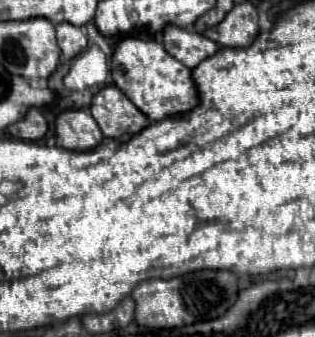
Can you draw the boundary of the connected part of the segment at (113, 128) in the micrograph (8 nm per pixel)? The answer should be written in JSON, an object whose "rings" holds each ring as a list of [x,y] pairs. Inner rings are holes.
{"rings":[[[116,86],[102,88],[90,108],[106,138],[120,138],[122,134],[138,134],[152,122],[142,114]]]}

